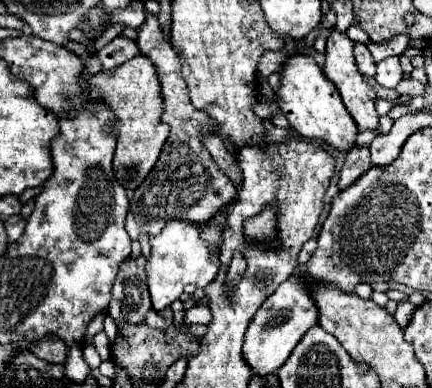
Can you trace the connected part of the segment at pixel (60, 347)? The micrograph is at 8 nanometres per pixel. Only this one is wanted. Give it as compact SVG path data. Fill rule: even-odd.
M52 337L52 339L42 339L42 343L32 345L30 351L32 351L36 357L40 357L40 359L44 359L44 361L48 361L48 363L64 363L68 347L66 347L66 343L64 343L62 339Z

